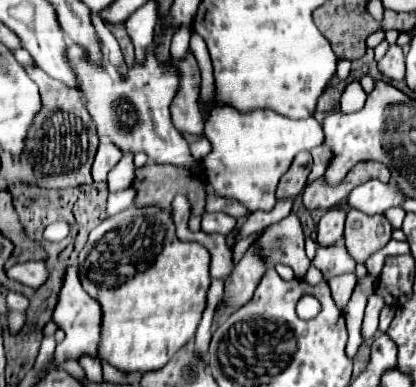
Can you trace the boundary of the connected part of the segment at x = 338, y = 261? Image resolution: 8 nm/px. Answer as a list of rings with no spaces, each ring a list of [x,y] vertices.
[[[338,241],[332,247],[318,247],[312,265],[322,271],[326,281],[344,273],[354,273],[354,267],[356,267],[354,259],[346,253],[346,247],[342,241]]]

